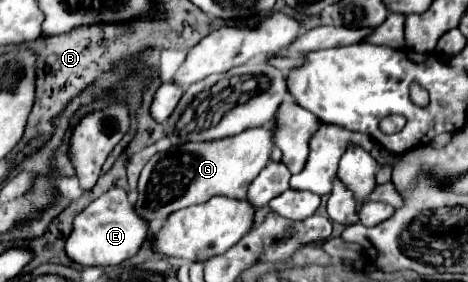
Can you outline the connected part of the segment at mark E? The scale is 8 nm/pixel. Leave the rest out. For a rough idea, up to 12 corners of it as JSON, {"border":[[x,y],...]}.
{"border":[[108,190],[74,220],[66,256],[116,266],[146,240],[126,192]]}

